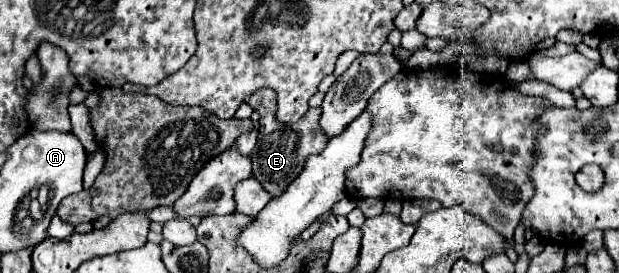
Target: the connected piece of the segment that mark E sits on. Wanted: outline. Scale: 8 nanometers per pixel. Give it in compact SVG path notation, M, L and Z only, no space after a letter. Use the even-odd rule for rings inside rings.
M259 89L259 93L255 93L253 97L247 97L245 103L257 109L261 115L257 147L251 153L253 177L271 193L271 197L279 197L289 187L289 181L293 181L301 173L307 157L321 153L321 149L325 149L327 145L327 137L321 133L321 127L319 127L321 109L309 107L305 117L301 117L301 121L295 121L291 125L279 125L279 121L275 119L276 94L272 89ZM271 133L279 133L279 135L271 135Z

